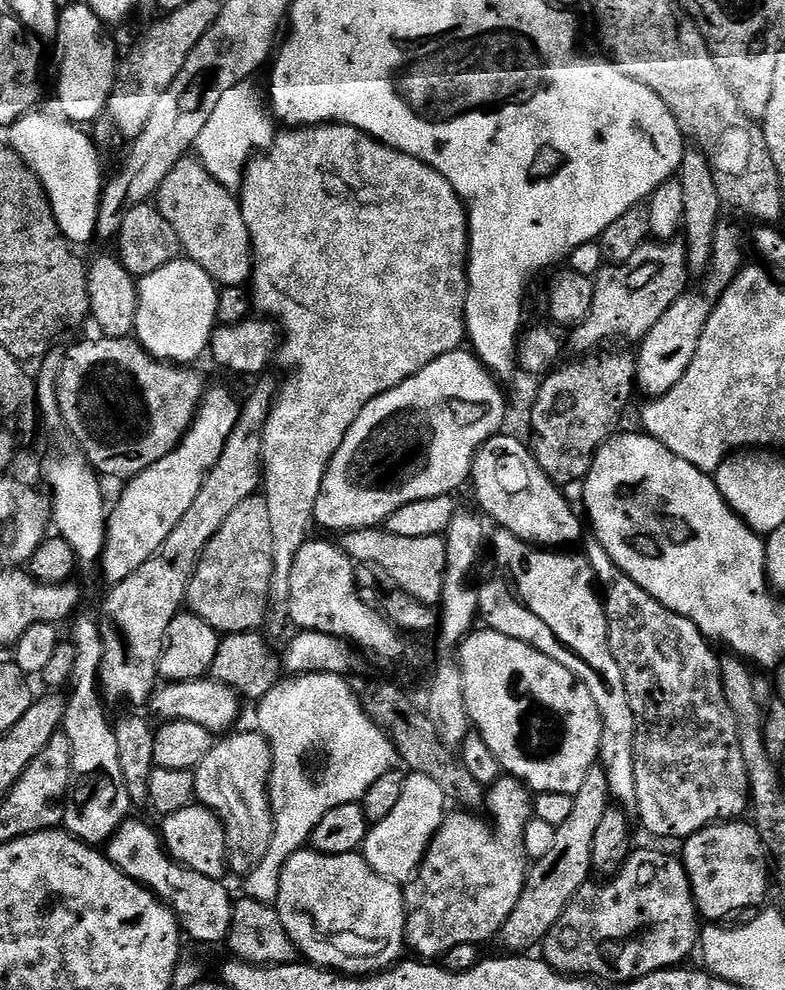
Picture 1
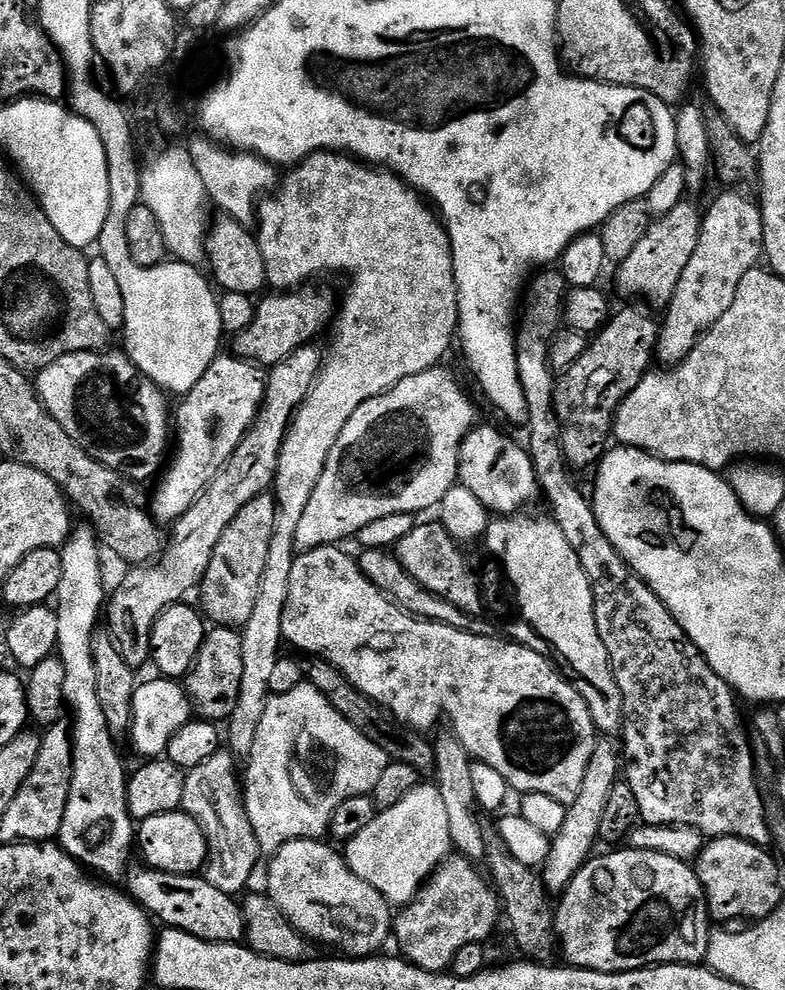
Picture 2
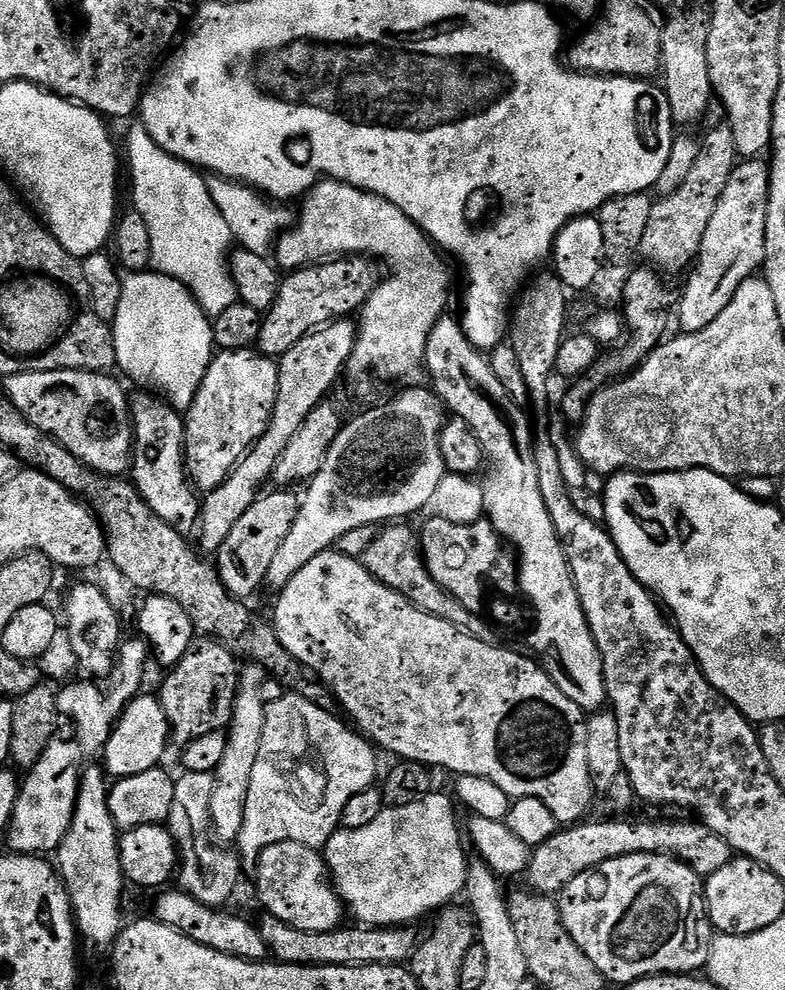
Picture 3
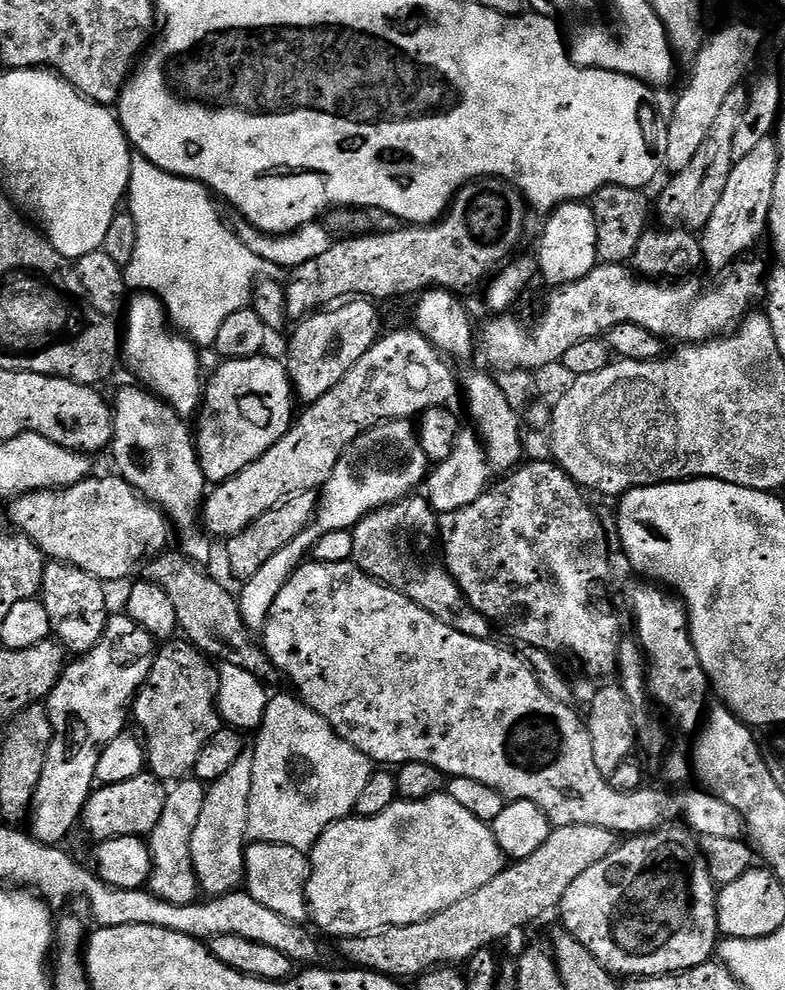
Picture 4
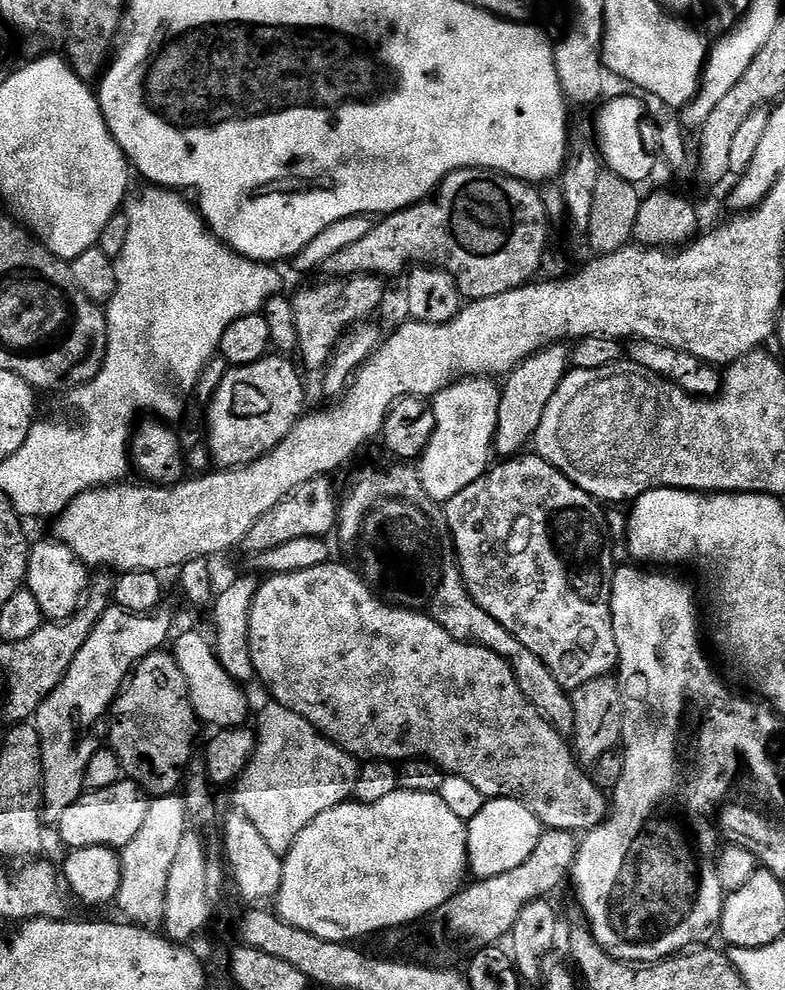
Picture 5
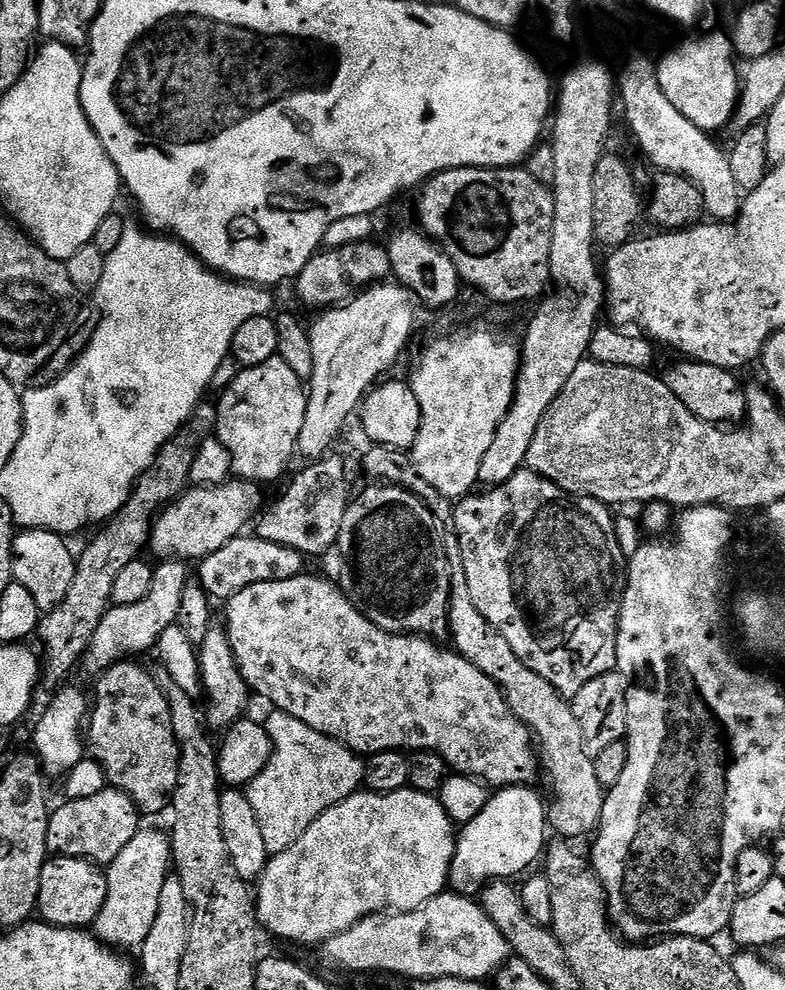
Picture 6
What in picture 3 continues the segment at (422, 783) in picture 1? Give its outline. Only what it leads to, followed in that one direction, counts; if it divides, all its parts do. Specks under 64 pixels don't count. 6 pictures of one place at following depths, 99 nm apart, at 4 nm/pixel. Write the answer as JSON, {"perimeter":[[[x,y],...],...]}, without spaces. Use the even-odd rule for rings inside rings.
{"perimeter":[[[433,794],[418,802],[410,802],[397,808],[388,806],[370,826],[362,830],[350,831],[340,828],[328,839],[322,849],[325,864],[328,865],[331,883],[347,911],[357,916],[364,926],[408,926],[419,916],[435,913],[441,906],[447,905],[451,896],[465,891],[468,883],[469,857],[464,857],[464,844],[460,841],[460,824],[456,821],[456,812],[452,809],[451,795]]]}

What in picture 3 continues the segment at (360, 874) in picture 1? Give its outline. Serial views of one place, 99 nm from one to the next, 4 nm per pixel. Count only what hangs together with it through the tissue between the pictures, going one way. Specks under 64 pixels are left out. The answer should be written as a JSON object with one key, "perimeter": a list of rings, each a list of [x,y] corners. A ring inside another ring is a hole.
{"perimeter":[[[278,842],[274,846],[266,846],[262,850],[260,860],[256,863],[256,892],[264,903],[263,911],[274,918],[282,918],[290,926],[298,930],[310,930],[311,932],[333,932],[341,927],[343,916],[346,916],[346,905],[340,899],[340,893],[331,883],[328,865],[325,864],[323,855],[317,849],[310,846],[302,846],[298,842]]]}

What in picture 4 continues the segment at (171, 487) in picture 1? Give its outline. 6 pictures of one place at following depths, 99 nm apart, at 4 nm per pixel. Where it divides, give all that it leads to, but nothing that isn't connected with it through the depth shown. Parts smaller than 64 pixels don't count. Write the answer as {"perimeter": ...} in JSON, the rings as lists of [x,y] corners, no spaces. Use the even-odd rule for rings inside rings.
{"perimeter":[[[261,354],[254,358],[241,360],[225,360],[219,365],[221,368],[212,376],[212,381],[207,381],[202,392],[202,407],[198,412],[200,429],[194,432],[196,450],[199,453],[202,474],[209,485],[221,484],[223,480],[234,478],[250,462],[262,458],[270,446],[281,440],[294,423],[294,393],[292,383],[288,380],[288,370],[283,363],[271,360],[268,354]]]}

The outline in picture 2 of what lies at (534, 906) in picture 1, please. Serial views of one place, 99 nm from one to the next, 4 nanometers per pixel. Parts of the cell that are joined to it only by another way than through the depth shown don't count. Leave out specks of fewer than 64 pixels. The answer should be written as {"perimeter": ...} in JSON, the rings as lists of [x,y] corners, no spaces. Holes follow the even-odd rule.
{"perimeter":[[[608,738],[597,739],[593,753],[590,754],[590,763],[586,766],[586,775],[582,778],[582,787],[578,789],[578,798],[567,805],[566,822],[562,822],[562,830],[551,837],[548,857],[542,865],[542,881],[549,893],[563,894],[570,886],[574,874],[578,874],[578,870],[582,870],[584,863],[594,855],[592,847],[600,840],[603,810],[610,798],[610,790],[614,790],[622,772],[622,760],[618,755],[617,745],[615,748],[612,743]]]}

